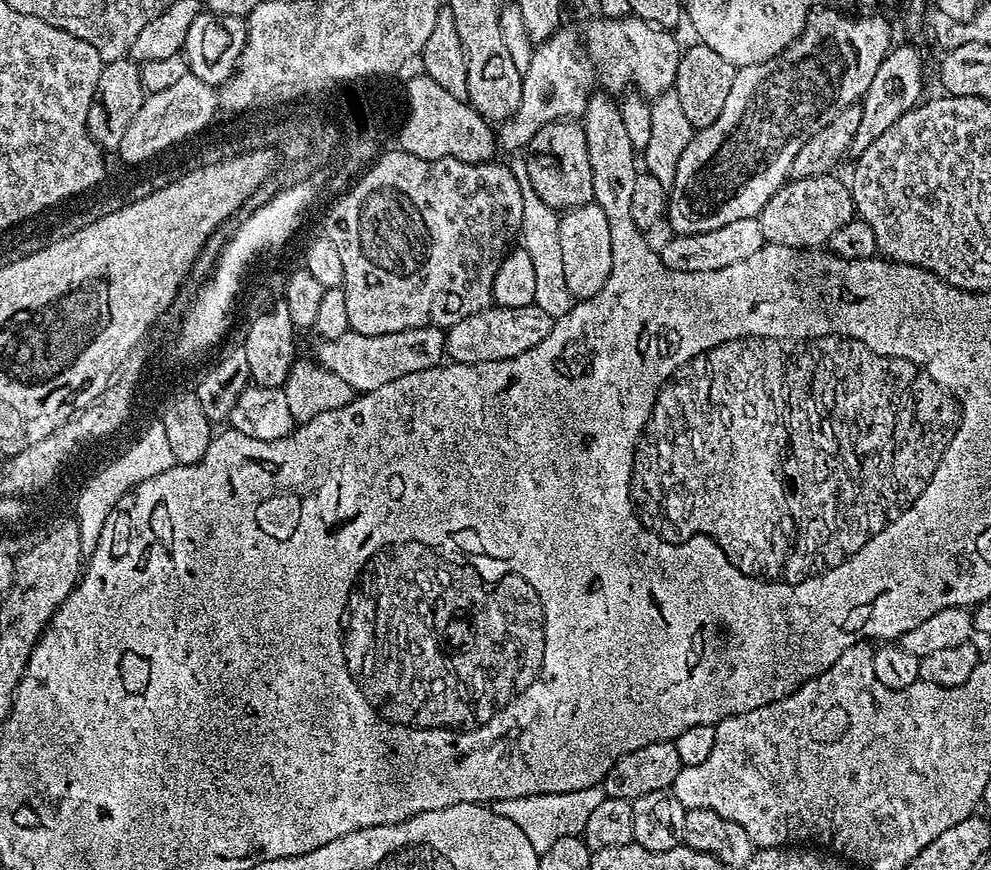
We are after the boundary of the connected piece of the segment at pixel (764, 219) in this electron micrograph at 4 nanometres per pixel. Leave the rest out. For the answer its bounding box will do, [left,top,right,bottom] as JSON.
[757,176,855,250]

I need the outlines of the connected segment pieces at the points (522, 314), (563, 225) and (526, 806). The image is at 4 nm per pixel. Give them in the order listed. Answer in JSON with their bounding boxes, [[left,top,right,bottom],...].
[[446,303,553,364],[559,203,612,300],[490,784,605,853]]

